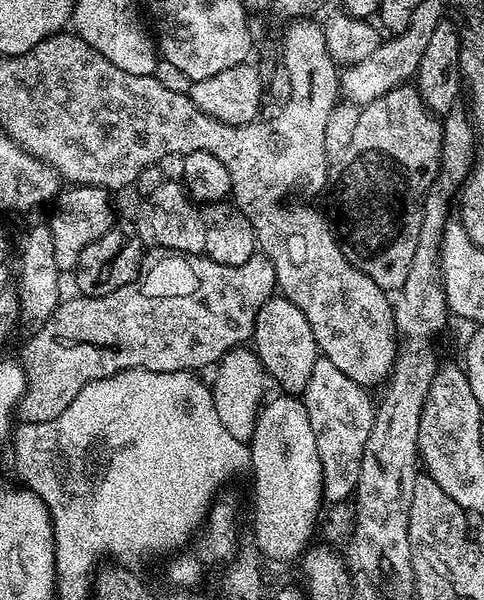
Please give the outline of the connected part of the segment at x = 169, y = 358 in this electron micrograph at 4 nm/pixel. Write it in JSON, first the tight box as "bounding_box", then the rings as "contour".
{"bounding_box":[18,253,277,423],"contour":[[[168,253],[163,257],[165,259],[160,259],[157,263],[150,264],[151,262],[149,262],[141,270],[140,274],[136,276],[136,279],[126,285],[122,285],[122,289],[114,289],[114,293],[106,293],[106,297],[65,298],[57,306],[56,310],[45,318],[48,320],[45,321],[44,328],[24,347],[22,366],[28,387],[25,389],[24,396],[21,397],[18,404],[18,419],[20,423],[54,421],[54,417],[58,417],[58,413],[62,413],[66,409],[66,405],[70,405],[70,401],[74,401],[74,397],[78,397],[78,393],[82,393],[84,386],[92,379],[104,379],[108,375],[113,375],[115,371],[128,371],[131,367],[145,367],[147,371],[191,371],[193,373],[200,373],[203,372],[203,367],[210,366],[209,368],[211,368],[219,363],[220,359],[228,351],[247,344],[251,340],[252,330],[258,317],[258,309],[262,309],[262,305],[268,299],[273,298],[274,292],[277,290],[274,265],[264,254],[254,254],[250,257],[250,261],[246,261],[246,265],[238,265],[237,267],[234,265],[218,265],[218,261],[209,259],[203,253],[189,256],[186,254]]]}

